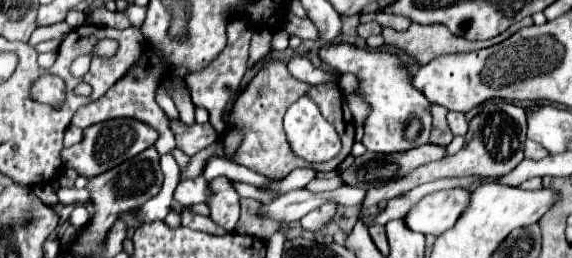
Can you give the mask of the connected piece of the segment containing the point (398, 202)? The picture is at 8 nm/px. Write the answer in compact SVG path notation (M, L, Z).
M467 177L467 179L439 179L439 181L431 181L431 183L425 183L425 185L419 185L399 197L393 197L389 199L387 207L377 215L373 217L367 225L385 225L387 221L393 221L393 219L403 219L403 215L407 215L407 211L423 197L423 195L429 195L433 191L439 191L439 189L451 189L451 187L467 187L471 185L475 179L479 177Z

